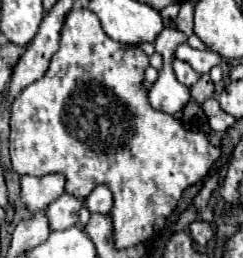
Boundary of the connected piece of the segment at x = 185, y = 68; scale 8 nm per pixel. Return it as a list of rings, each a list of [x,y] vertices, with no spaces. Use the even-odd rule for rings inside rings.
[[[179,58],[173,60],[173,70],[175,70],[177,80],[179,80],[181,84],[185,84],[185,86],[193,86],[193,84],[199,80],[199,74],[197,74],[187,62],[183,62],[183,60],[179,60]]]

